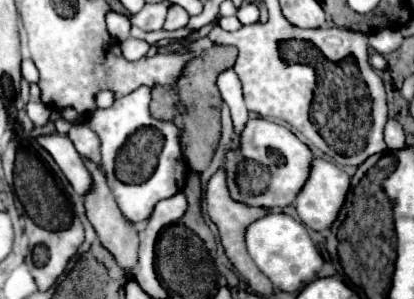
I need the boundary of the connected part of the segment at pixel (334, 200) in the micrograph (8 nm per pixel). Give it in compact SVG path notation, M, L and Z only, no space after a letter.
M313 159L309 179L295 199L297 215L301 217L301 221L307 227L311 227L315 231L325 231L335 221L335 217L337 217L337 213L345 201L347 191L349 191L349 175L345 171L341 171L337 165L333 165L325 159Z

